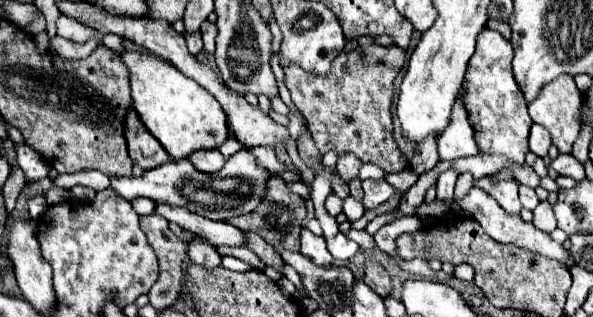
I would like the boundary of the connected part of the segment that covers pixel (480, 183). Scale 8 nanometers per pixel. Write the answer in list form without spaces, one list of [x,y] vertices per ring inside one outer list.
[[[485,176],[485,178],[477,180],[475,186],[487,190],[499,202],[499,206],[509,214],[519,214],[523,210],[519,196],[517,196],[517,186],[519,186],[517,182],[499,182],[497,186],[489,186],[489,178]]]

